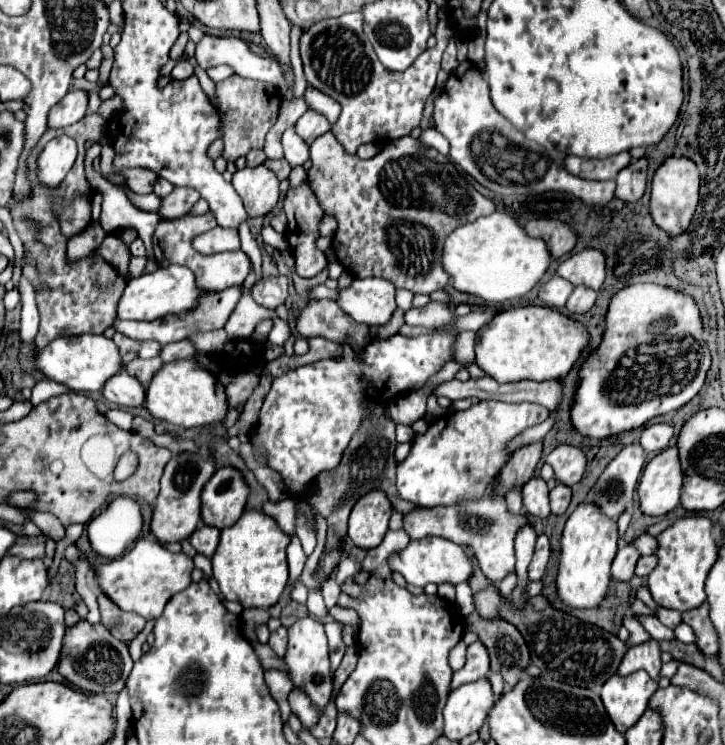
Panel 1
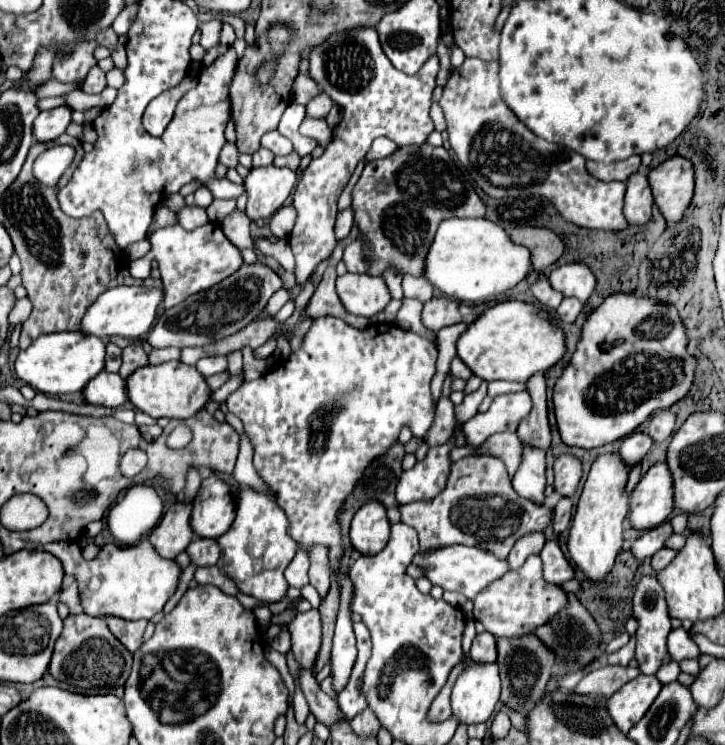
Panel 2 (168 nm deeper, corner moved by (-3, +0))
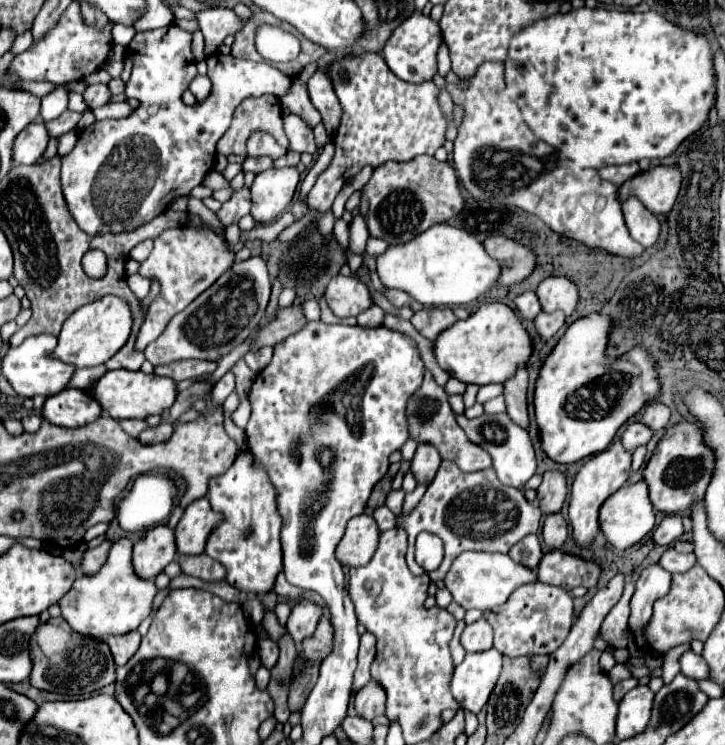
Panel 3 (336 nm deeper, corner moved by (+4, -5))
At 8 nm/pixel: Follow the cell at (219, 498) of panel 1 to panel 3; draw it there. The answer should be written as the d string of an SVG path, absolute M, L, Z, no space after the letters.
M207 497L191 503L175 529L177 551L183 555L199 555L205 551L205 543L213 529L223 521L221 513L215 513Z

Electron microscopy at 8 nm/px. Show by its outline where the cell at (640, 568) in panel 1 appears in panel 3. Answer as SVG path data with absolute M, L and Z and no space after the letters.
M669 547L661 559L659 559L659 565L669 571L669 573L683 573L687 571L689 567L693 567L697 563L695 555L693 553L677 553L673 547Z

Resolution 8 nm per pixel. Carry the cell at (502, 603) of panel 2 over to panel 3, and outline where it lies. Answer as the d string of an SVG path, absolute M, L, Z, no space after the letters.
M529 583L515 589L507 603L485 611L483 617L491 623L495 633L495 649L507 657L519 655L549 655L553 653L567 637L573 625L573 599L567 591L551 587L547 583Z

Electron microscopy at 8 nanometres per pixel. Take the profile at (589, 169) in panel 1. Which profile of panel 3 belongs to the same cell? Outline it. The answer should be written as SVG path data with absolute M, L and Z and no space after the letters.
M627 163L627 165L619 165L619 167L603 167L603 169L599 169L599 175L605 181L615 183L617 187L623 185L627 179L631 179L637 173L639 173L639 165L637 163Z

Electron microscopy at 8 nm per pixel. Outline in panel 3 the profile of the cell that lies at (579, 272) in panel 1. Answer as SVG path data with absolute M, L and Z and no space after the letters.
M547 277L539 283L537 297L541 301L543 311L551 313L555 309L561 309L571 315L579 301L579 289L567 277Z

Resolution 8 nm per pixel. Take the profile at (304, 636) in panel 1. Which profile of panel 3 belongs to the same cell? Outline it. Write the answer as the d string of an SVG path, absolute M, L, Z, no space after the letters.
M301 601L291 609L291 615L287 621L287 633L295 643L303 643L303 639L315 633L319 617L321 617L321 607L317 603Z

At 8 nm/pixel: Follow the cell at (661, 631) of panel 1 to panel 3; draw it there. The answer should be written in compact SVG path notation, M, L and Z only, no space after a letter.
M687 651L681 655L679 667L681 667L681 673L691 679L707 679L707 675L709 675L709 667L707 667L705 659L693 651Z

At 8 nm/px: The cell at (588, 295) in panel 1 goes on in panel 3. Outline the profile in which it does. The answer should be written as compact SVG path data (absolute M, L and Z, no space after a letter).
M541 311L537 317L535 317L535 327L537 327L537 333L545 339L551 339L565 323L565 315L563 311L553 311L553 313L545 313Z

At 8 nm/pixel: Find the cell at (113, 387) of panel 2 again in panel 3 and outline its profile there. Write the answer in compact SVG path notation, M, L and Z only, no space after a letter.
M63 389L43 405L43 417L61 427L81 427L101 417L101 407L85 389Z

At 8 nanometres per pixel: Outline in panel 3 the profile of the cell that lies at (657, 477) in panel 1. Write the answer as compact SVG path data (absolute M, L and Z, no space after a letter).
M637 481L633 485L625 485L617 493L613 493L599 511L599 523L601 523L601 533L607 537L607 541L613 547L627 549L627 547L639 543L655 527L655 509L651 507L647 483Z

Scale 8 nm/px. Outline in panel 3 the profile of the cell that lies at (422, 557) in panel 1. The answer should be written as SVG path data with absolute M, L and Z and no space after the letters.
M463 551L455 557L451 569L447 571L443 583L451 591L453 601L457 601L463 609L493 609L497 605L503 605L511 591L515 591L519 585L535 581L535 573L519 563L513 563L509 555L501 553L473 553Z

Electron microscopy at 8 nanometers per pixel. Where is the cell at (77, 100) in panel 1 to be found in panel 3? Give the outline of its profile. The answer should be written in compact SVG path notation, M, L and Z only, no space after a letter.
M33 121L27 125L15 139L13 163L15 165L33 165L41 159L49 143L49 133L43 121Z

